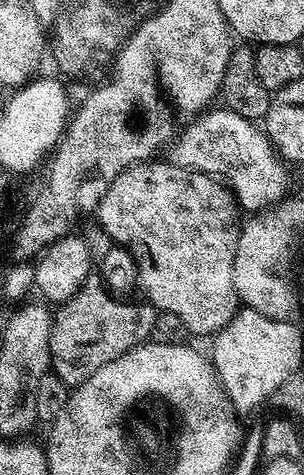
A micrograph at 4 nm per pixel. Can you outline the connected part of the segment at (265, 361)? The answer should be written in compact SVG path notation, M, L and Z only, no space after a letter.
M243 307L225 328L214 334L215 346L209 352L209 357L223 390L227 392L227 398L236 410L255 409L262 401L280 392L279 331L281 327L277 327L275 319Z

